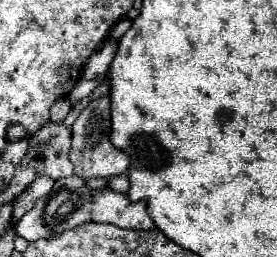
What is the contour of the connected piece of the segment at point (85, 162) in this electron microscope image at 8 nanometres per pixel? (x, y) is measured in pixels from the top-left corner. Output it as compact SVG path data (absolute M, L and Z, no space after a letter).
M110 94L90 100L90 104L82 108L80 116L72 126L70 160L74 164L74 174L80 178L92 178L92 176L112 178L128 170L128 156L110 142Z

